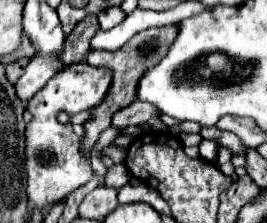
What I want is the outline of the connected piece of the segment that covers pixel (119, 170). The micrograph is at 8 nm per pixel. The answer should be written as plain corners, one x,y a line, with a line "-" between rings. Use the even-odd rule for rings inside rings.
113,164
105,174
105,184
113,186
113,188
121,188
123,184
129,182
129,178
131,178
131,174
125,168
125,164

